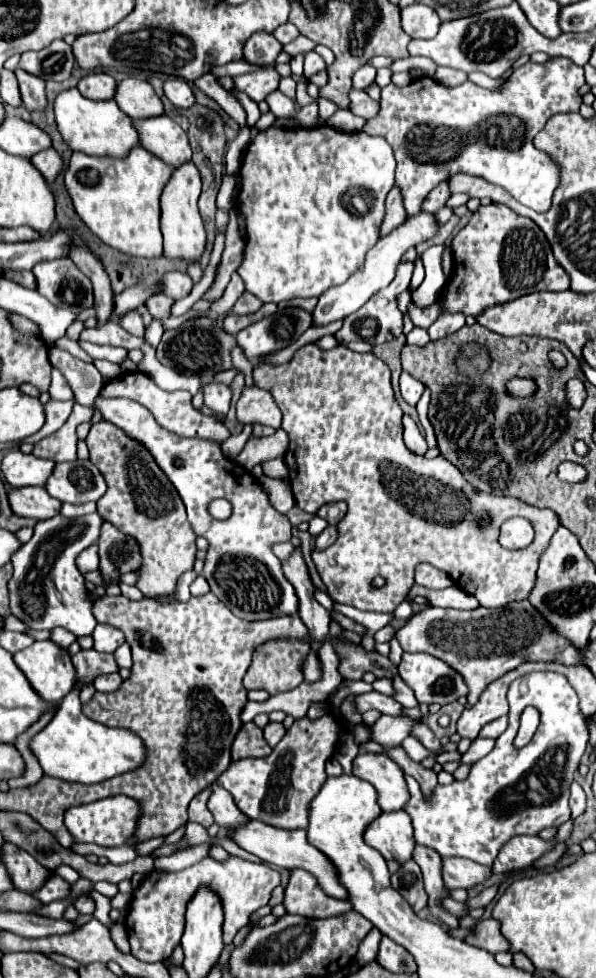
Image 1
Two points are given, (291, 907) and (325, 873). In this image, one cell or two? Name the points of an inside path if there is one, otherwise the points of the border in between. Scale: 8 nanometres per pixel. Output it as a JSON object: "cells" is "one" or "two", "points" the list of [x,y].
{"cells":"two","points":[[290,872],[299,868],[301,870],[309,871],[312,875],[316,876],[319,886],[328,895],[330,895],[330,897],[348,900]]}

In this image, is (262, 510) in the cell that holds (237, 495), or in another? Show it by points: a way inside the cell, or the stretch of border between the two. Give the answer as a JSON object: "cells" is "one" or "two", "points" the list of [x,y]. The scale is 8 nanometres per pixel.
{"cells":"one","points":[[261,503]]}

